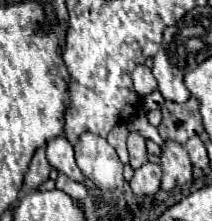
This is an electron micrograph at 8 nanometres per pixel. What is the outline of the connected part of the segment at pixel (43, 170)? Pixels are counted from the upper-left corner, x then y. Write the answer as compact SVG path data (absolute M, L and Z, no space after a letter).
M39 148L29 164L27 174L25 174L25 186L37 190L45 180L49 180L49 172L51 172L51 166L45 158L45 148Z

